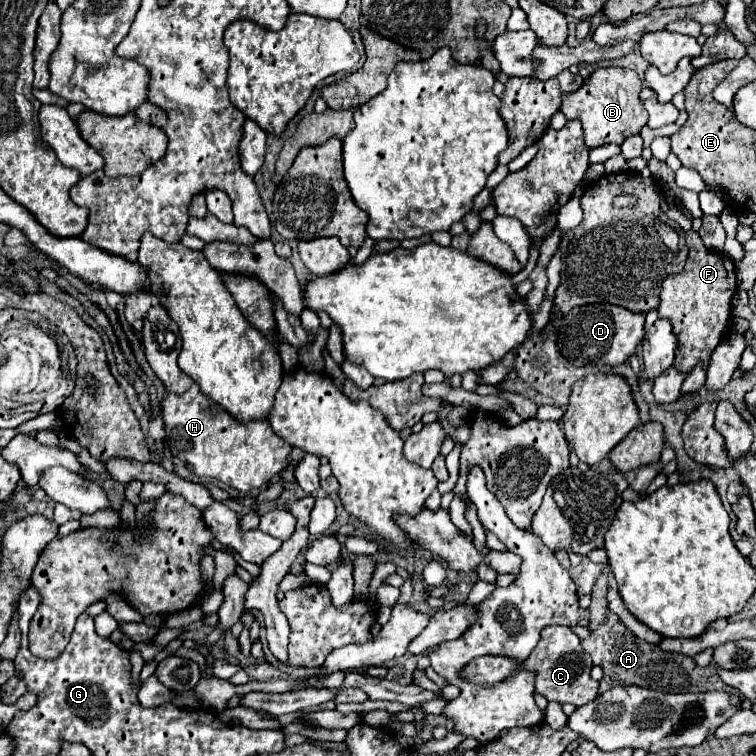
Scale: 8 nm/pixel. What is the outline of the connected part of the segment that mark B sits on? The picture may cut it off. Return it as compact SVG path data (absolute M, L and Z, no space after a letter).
M595 68L593 74L583 82L583 86L563 96L561 112L569 120L581 120L585 132L585 144L589 148L597 148L603 144L621 144L629 136L639 134L639 130L647 124L647 110L639 100L639 92L643 88L637 72L629 68Z

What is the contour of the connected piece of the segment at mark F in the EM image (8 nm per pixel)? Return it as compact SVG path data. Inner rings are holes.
M687 232L689 260L683 272L667 276L661 288L661 304L657 308L659 318L667 318L677 336L675 368L679 372L691 372L697 364L709 368L713 350L731 330L731 298L737 290L735 264L729 256L711 252L701 242L699 234Z

